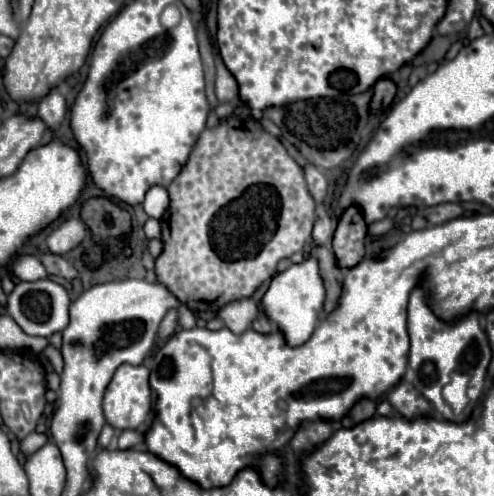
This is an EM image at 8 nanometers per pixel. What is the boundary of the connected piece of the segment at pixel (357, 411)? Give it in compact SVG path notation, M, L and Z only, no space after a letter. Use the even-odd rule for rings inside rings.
M358 402L350 414L342 420L342 426L344 428L352 428L352 426L358 426L362 424L364 420L370 420L376 416L376 404L374 402Z

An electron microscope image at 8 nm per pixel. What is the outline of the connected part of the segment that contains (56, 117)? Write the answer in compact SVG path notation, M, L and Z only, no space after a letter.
M58 90L48 94L38 104L38 118L46 124L46 128L56 130L60 126L60 122L64 120L64 114L66 114L66 102L64 102L64 96Z

